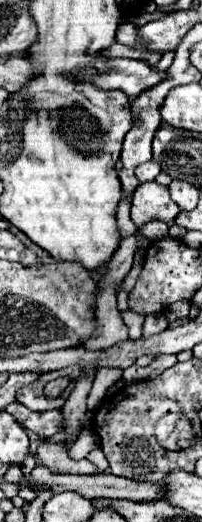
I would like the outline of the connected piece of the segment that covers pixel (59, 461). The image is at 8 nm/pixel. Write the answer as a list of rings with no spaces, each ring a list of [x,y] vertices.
[[[42,441],[36,457],[50,467],[52,471],[60,471],[60,473],[98,473],[98,469],[88,461],[74,461],[68,457],[68,447],[62,443],[48,443]]]

